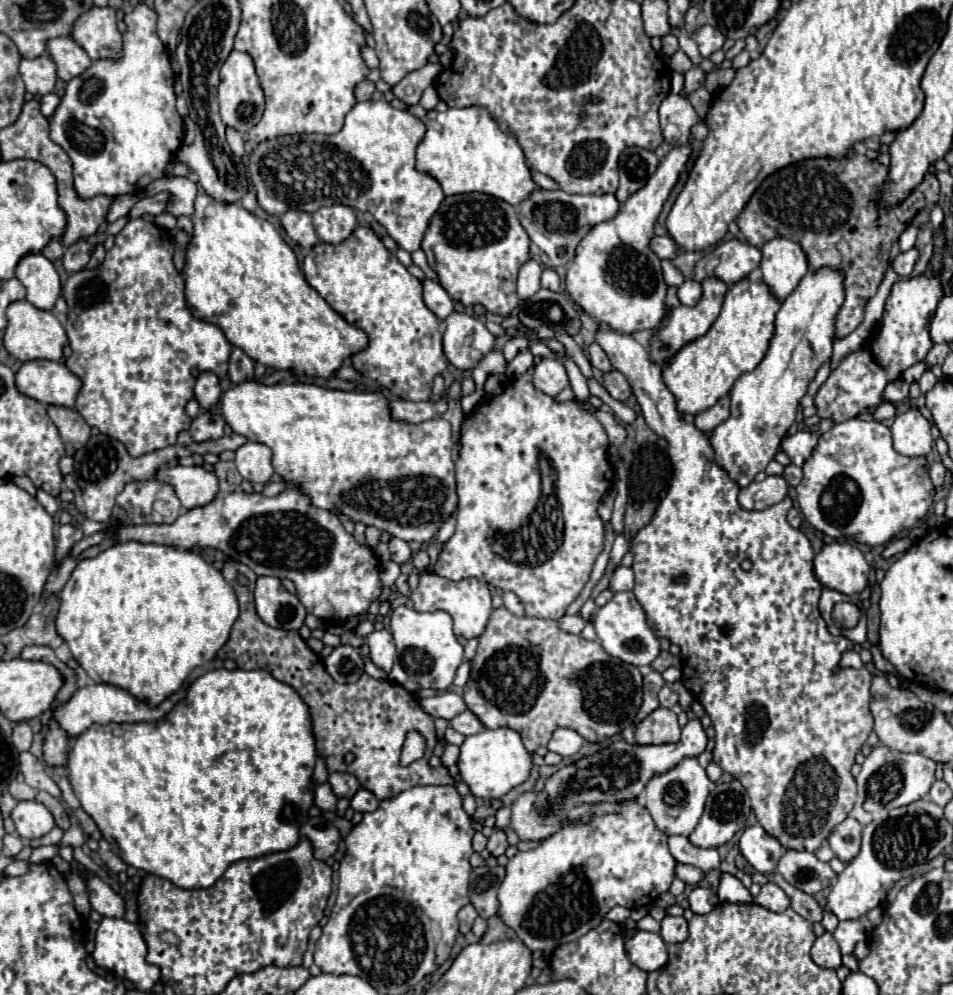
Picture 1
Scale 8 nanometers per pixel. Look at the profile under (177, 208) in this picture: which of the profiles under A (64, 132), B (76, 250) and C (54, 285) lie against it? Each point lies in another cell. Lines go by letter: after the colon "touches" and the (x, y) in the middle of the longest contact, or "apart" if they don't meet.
A: touches (153, 181)
B: apart
C: apart

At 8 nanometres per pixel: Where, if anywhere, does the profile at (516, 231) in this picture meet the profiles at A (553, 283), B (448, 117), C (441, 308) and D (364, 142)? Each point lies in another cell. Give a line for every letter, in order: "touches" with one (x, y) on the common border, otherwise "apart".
A: apart
B: touches (483, 193)
C: touches (446, 292)
D: touches (431, 218)

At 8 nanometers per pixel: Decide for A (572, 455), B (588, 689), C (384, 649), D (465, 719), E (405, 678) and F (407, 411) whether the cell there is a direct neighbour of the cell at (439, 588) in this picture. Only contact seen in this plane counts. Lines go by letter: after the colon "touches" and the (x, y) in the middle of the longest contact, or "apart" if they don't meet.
A: touches (463, 578)
B: touches (486, 623)
C: apart
D: apart
E: touches (443, 611)
F: apart

